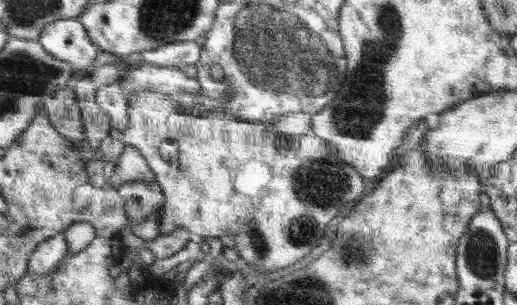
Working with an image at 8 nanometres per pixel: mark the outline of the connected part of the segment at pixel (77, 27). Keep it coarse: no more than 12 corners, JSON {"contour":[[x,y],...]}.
{"contour":[[77,18],[50,23],[37,38],[50,56],[85,75],[99,48]]}

